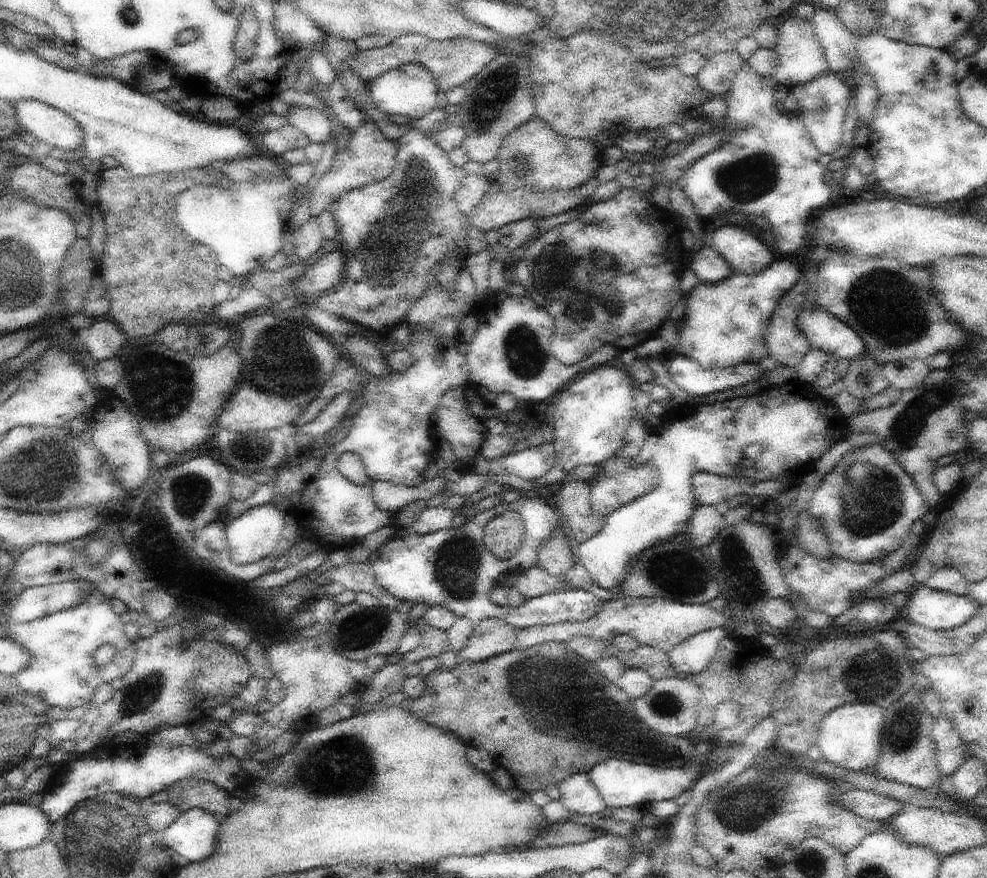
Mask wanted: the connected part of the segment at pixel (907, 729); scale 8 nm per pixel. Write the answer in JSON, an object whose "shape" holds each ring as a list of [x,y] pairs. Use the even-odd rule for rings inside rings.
{"shape":[[[912,686],[886,710],[882,754],[873,771],[885,779],[928,790],[932,786],[938,787],[944,776],[938,766],[936,745],[932,738],[935,718],[922,704],[918,694],[918,689]]]}

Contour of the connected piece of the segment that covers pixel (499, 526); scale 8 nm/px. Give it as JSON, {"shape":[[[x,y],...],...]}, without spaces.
{"shape":[[[507,511],[504,517],[494,518],[485,526],[485,545],[499,559],[512,558],[523,545],[525,524],[521,514]]]}

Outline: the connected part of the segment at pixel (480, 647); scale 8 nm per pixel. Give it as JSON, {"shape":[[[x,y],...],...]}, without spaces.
{"shape":[[[489,618],[473,627],[473,633],[460,655],[470,662],[482,662],[519,646],[518,628],[505,620]]]}

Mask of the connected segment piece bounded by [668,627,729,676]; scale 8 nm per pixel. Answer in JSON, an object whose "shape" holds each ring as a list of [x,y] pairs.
{"shape":[[[718,627],[691,636],[668,653],[672,666],[684,676],[706,670],[718,650],[720,641],[726,635],[729,635],[726,628]]]}

